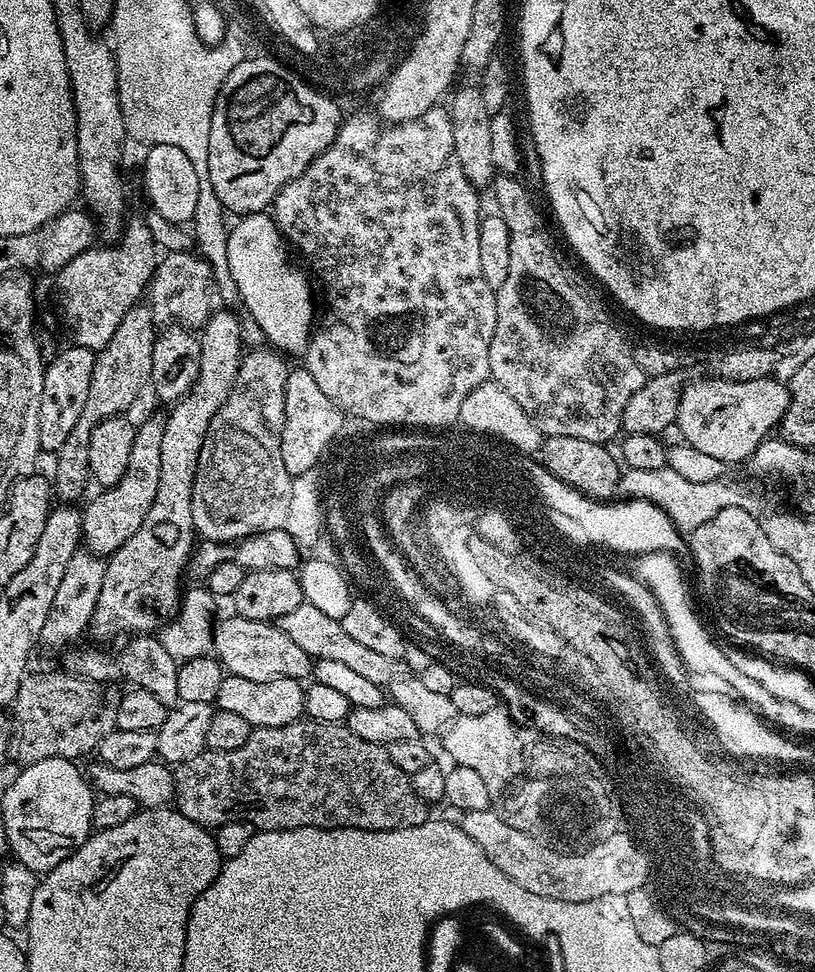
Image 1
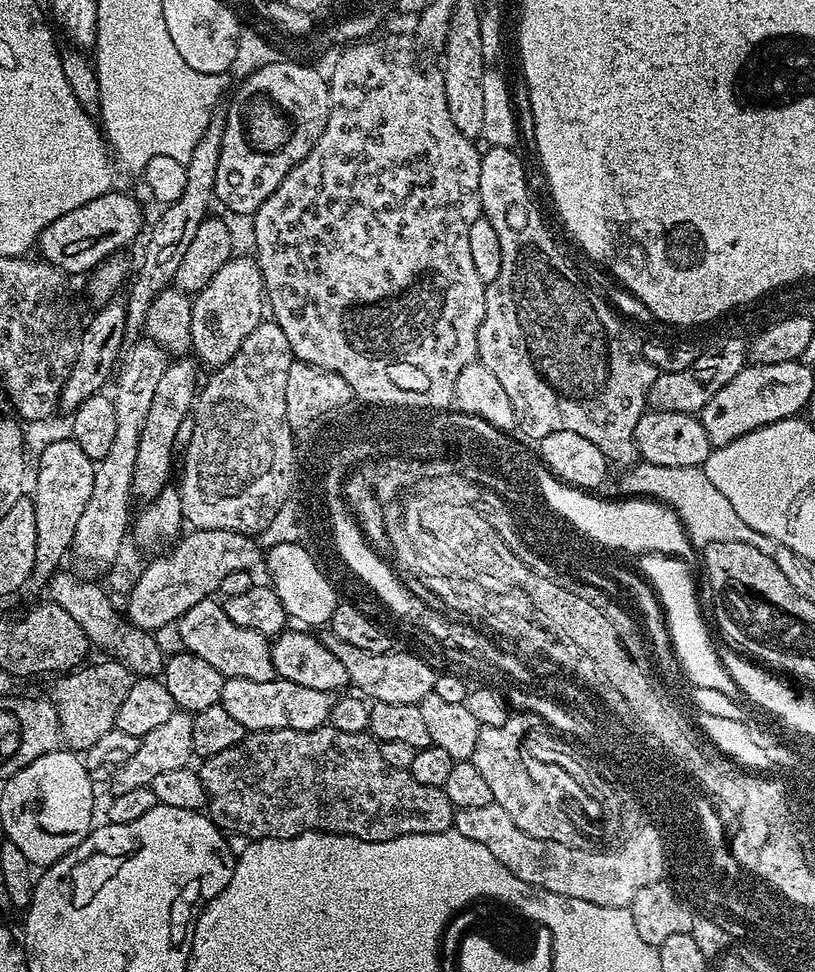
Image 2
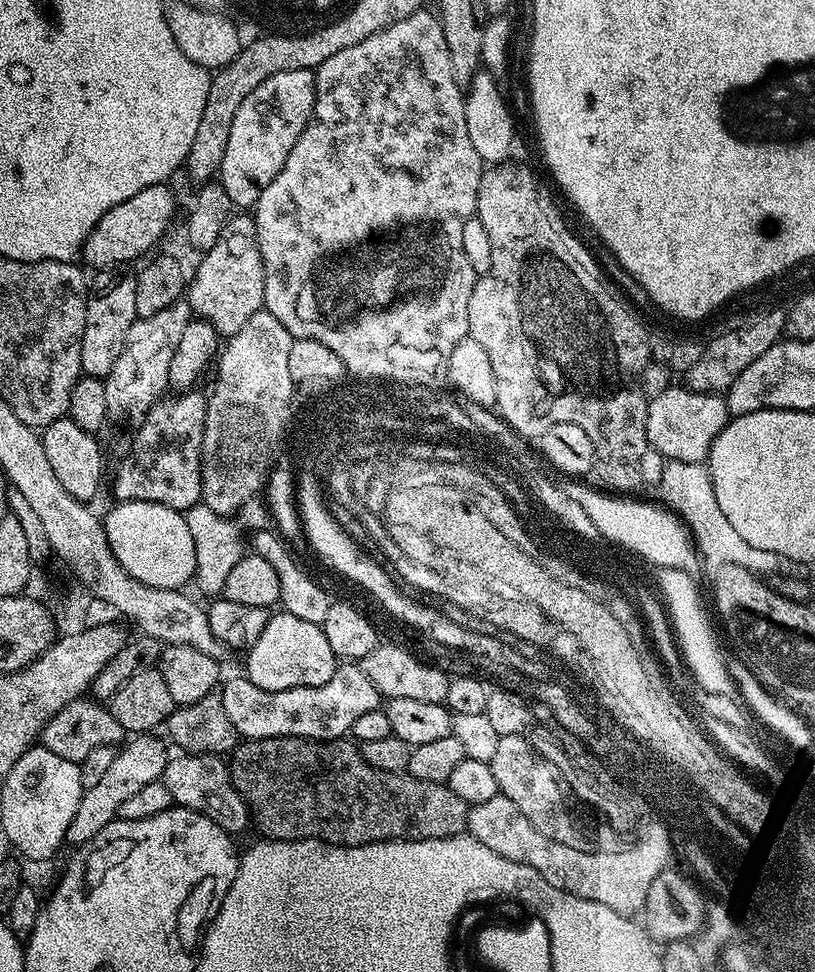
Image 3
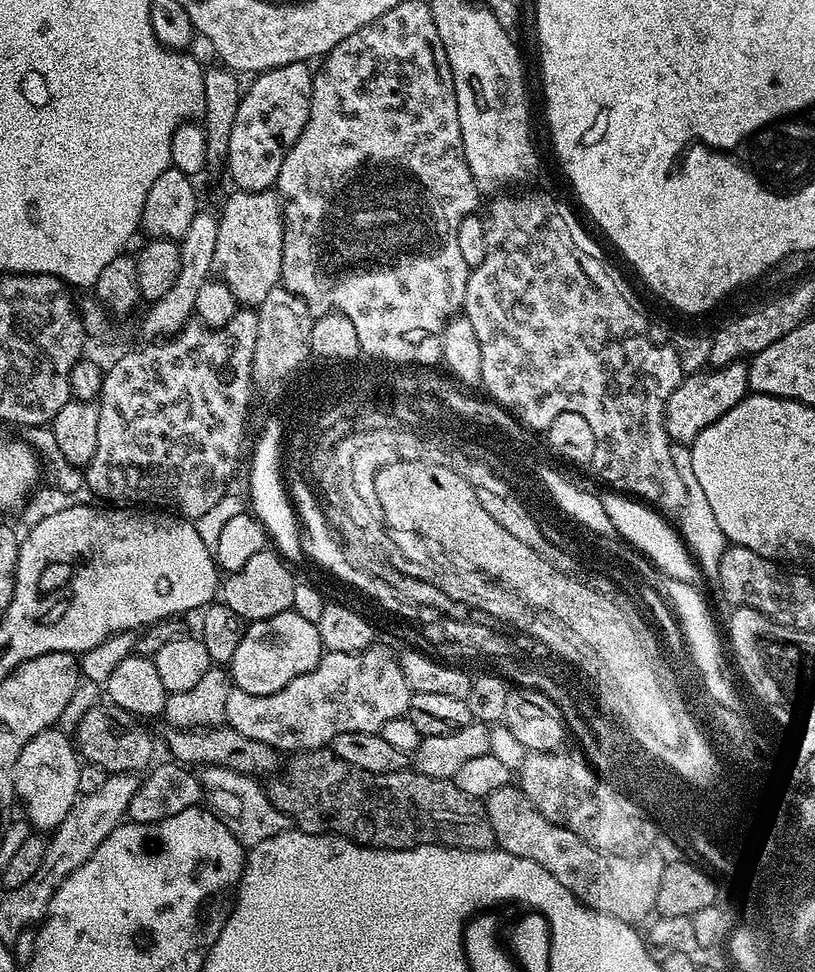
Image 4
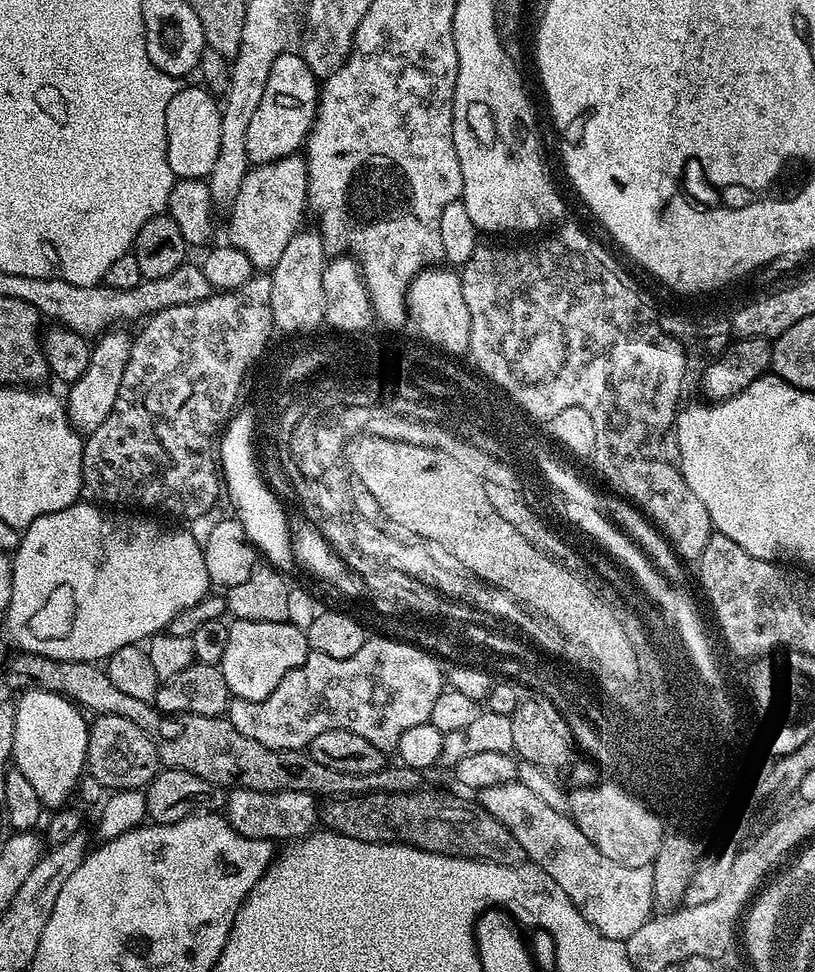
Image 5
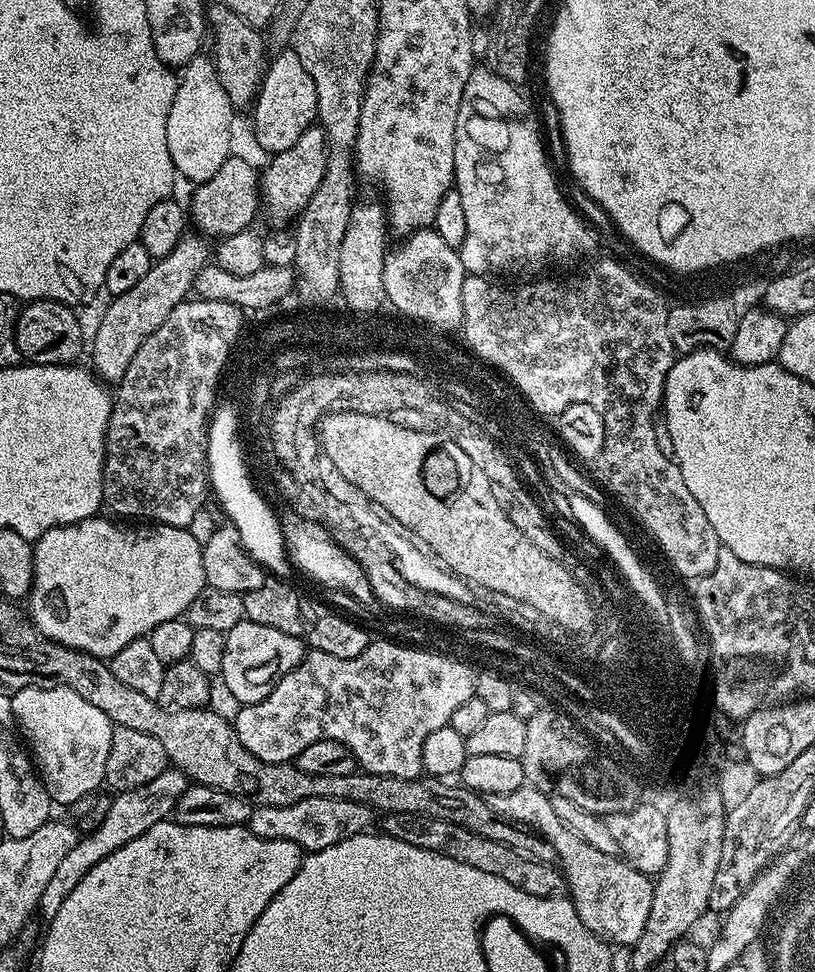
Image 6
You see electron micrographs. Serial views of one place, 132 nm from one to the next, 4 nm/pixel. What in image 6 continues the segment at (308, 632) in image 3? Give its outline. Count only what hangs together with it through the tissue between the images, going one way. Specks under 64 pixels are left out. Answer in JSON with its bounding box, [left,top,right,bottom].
[219,620,306,705]

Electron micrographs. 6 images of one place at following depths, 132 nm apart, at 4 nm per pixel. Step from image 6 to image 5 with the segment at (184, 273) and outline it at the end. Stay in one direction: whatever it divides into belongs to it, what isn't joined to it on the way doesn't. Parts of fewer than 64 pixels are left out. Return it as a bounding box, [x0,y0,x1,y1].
[67,330,133,434]

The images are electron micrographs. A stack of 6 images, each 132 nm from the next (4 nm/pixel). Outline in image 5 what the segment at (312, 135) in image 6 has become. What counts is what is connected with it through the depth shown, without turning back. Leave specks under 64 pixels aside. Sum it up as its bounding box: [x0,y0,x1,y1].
[227,154,308,270]

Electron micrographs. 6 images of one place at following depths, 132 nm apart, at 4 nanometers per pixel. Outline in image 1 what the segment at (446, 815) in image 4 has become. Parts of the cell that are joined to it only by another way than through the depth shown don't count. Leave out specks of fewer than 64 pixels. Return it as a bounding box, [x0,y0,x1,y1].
[174,718,430,832]

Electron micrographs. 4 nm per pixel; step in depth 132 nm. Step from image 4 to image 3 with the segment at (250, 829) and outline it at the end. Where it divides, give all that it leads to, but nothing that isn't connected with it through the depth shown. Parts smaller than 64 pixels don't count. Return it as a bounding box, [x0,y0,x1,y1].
[162,754,250,834]

